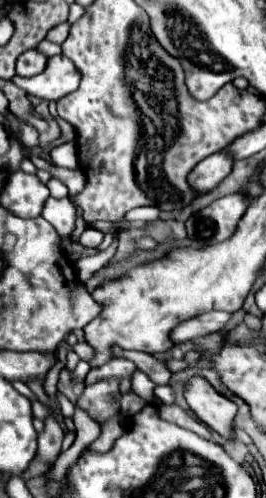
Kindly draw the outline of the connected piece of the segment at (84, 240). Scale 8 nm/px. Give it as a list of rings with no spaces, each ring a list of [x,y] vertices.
[[[86,228],[82,232],[82,236],[80,236],[80,244],[86,246],[86,248],[96,248],[102,242],[102,236],[104,234],[98,232],[98,230],[94,230],[94,228]]]

